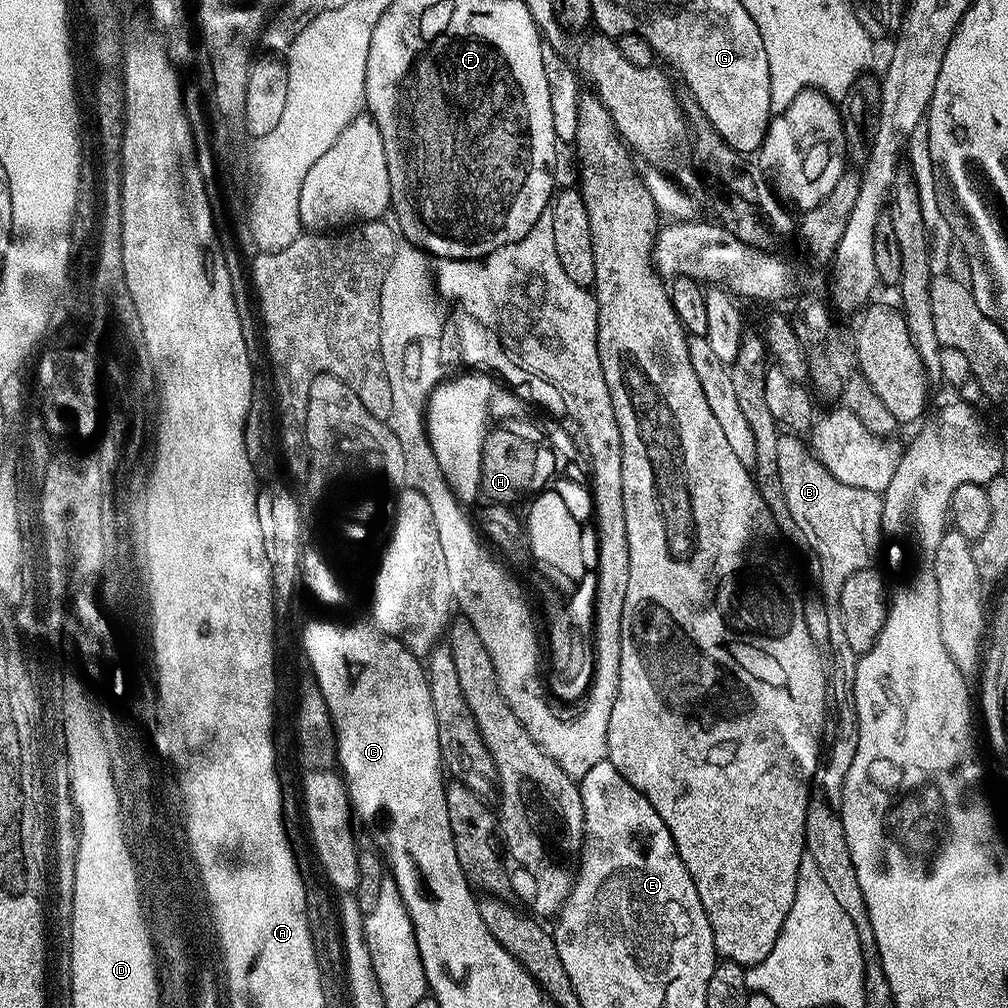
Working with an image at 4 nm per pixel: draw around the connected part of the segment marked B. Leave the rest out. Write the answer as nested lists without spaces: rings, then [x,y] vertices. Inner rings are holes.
[[[782,434],[778,438],[778,475],[782,477],[782,491],[786,494],[786,506],[792,511],[802,534],[806,534],[806,542],[810,552],[820,559],[820,593],[826,602],[826,615],[830,625],[830,738],[836,742],[836,756],[854,756],[858,746],[858,718],[856,703],[852,700],[854,690],[854,674],[858,653],[850,650],[850,641],[846,638],[846,629],[842,622],[842,586],[850,574],[858,574],[873,567],[872,559],[876,551],[882,548],[882,510],[884,497],[881,493],[848,486],[834,478],[826,466],[815,458],[809,445],[799,435]]]

